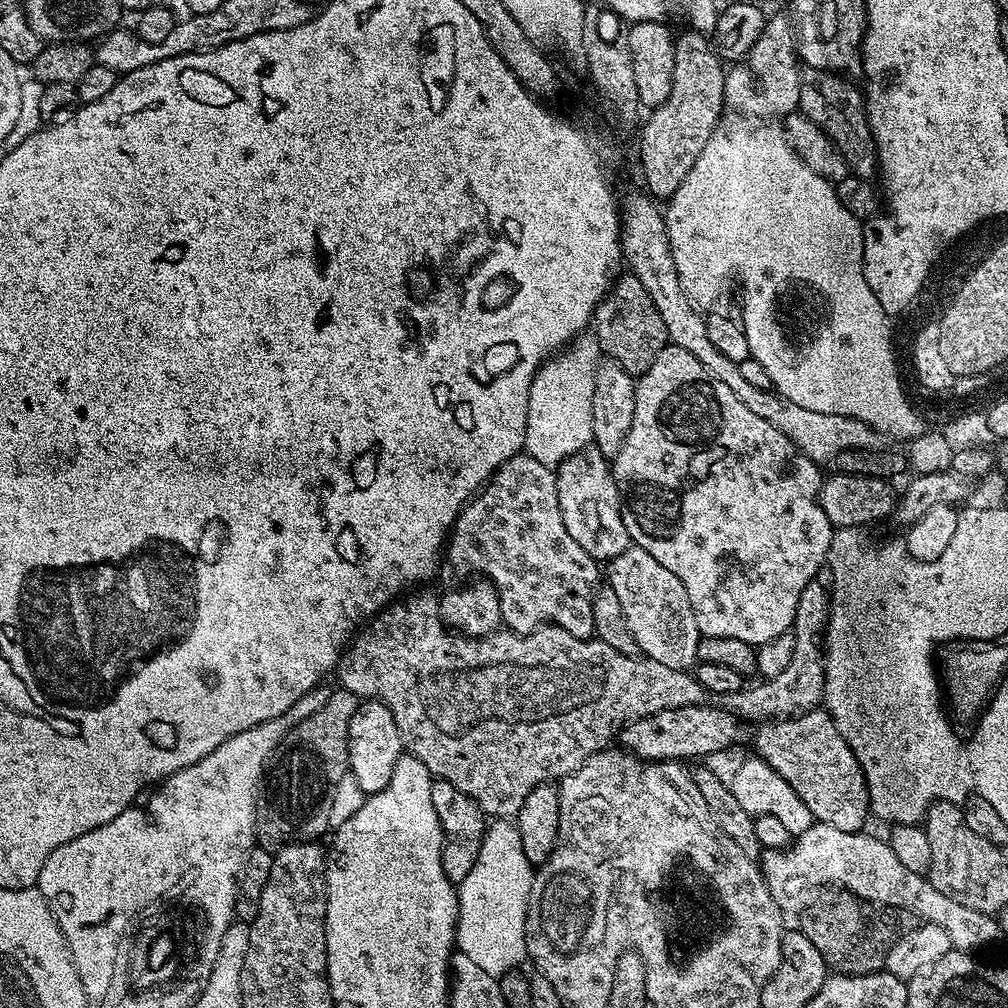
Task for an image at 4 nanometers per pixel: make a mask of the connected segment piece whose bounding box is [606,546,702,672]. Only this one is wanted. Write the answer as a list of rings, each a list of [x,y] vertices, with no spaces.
[[[629,546],[607,565],[606,584],[614,590],[614,594],[618,594],[618,602],[622,602],[622,614],[630,626],[630,634],[634,634],[641,653],[647,659],[662,662],[662,666],[670,666],[670,670],[679,672],[691,669],[697,663],[696,655],[702,637],[694,622],[694,610],[690,606],[686,586],[682,586],[682,582],[678,582],[678,578],[674,578],[674,574],[670,574],[662,562],[658,562],[658,558],[650,558],[646,550]]]

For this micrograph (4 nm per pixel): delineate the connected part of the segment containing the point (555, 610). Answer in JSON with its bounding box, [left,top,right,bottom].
[446,454,602,640]

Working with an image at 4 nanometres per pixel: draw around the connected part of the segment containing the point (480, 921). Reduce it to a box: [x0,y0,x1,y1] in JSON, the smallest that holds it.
[455,818,534,978]

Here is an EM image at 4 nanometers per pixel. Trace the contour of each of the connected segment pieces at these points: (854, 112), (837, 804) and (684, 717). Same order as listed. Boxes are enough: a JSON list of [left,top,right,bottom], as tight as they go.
[[798,68,877,178],[755,710,870,832],[618,703,742,762]]

